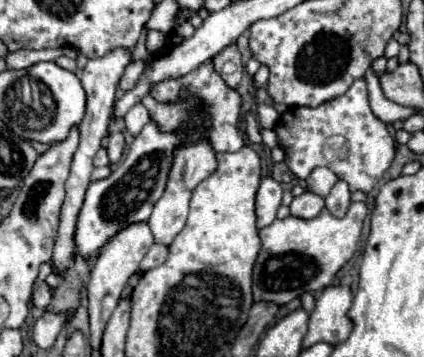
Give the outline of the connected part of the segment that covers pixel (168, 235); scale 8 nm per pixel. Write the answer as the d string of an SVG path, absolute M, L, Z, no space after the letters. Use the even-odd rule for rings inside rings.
M197 140L191 144L185 144L183 148L179 148L179 152L175 152L175 164L169 172L169 182L167 188L163 192L163 196L159 198L159 202L153 208L153 214L149 218L149 226L151 232L155 236L157 244L171 244L173 238L181 232L181 228L185 226L187 220L187 212L189 212L189 202L191 202L191 194L195 190L195 186L205 180L211 172L215 172L217 162L215 162L215 150L207 144L207 140Z

